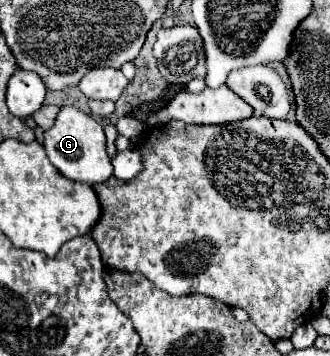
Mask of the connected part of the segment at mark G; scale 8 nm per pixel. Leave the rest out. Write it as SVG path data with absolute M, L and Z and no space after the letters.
M62 107L56 115L54 125L44 133L44 149L52 165L68 179L82 181L88 185L104 183L108 177L112 177L112 163L106 155L106 135L98 121L94 121L90 115L82 113L76 107Z

